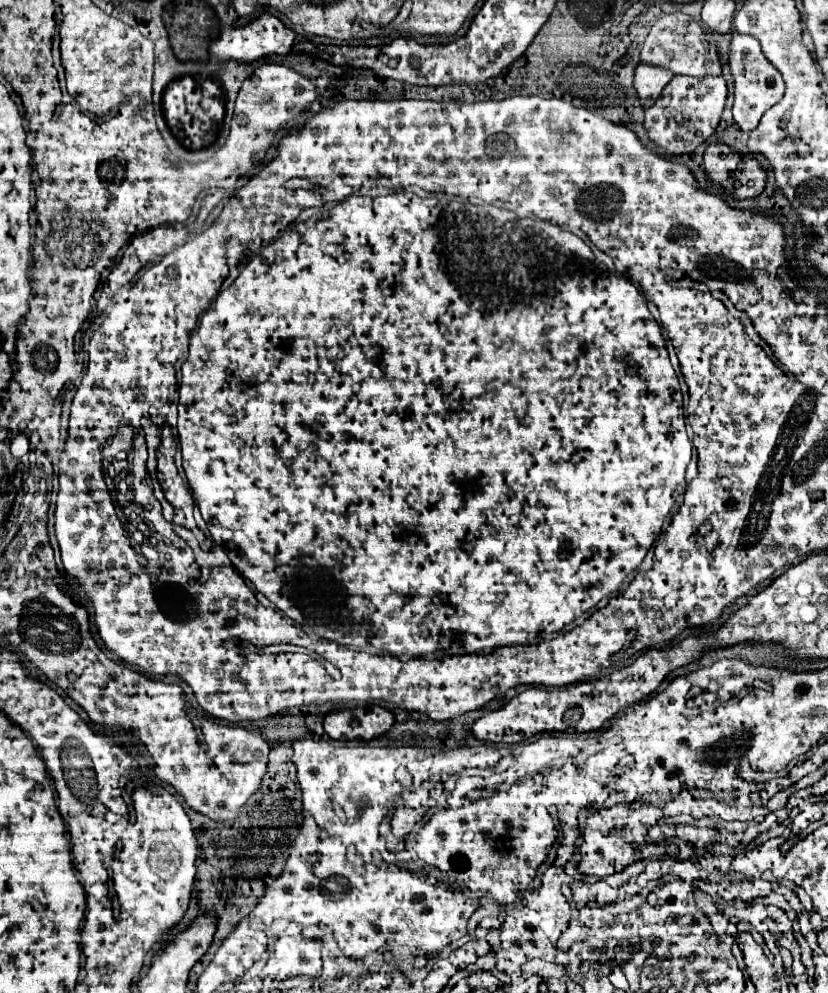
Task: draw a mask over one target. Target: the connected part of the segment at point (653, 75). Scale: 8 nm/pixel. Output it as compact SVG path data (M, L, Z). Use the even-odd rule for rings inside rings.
M639 64L637 70L635 70L633 88L637 92L637 98L639 98L641 106L651 108L651 104L655 104L655 100L661 96L663 86L671 78L673 76L667 76L667 72L663 72L663 68L651 68L647 64Z

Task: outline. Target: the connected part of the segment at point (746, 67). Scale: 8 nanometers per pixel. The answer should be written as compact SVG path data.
M733 34L733 40L731 40L729 70L733 76L733 90L735 90L733 118L741 130L751 132L759 124L765 110L781 100L781 96L785 92L783 78L775 70L775 66L763 56L759 42L751 36L739 36L739 34Z

